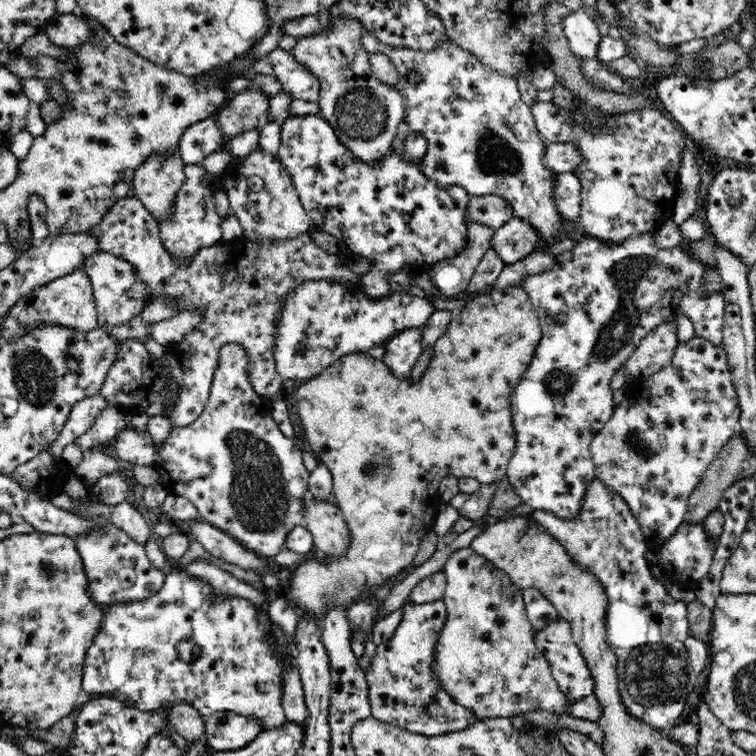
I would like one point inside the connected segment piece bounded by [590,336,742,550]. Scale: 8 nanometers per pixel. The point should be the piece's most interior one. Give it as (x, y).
(656, 449)

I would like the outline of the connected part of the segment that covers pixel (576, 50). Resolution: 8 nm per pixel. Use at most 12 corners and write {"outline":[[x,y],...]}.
{"outline":[[588,4],[560,18],[572,54],[598,62],[600,24]]}

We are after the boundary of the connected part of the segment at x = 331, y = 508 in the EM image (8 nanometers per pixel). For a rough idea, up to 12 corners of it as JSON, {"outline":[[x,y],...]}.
{"outline":[[304,496],[304,528],[314,550],[342,556],[348,524],[334,502]]}

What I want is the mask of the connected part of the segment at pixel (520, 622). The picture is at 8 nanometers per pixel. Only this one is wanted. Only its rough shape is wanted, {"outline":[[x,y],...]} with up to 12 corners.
{"outline":[[472,550],[442,572],[438,684],[478,720],[564,714],[522,588]]}

